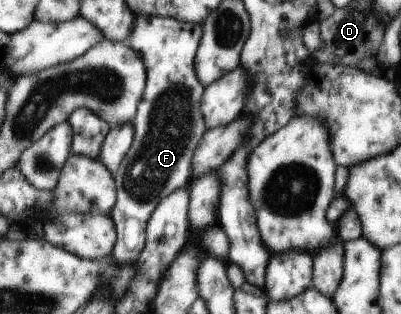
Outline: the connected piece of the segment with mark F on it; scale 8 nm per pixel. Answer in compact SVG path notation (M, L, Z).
M135 16L131 34L125 40L143 60L145 70L147 70L147 80L144 82L143 99L139 102L139 107L131 122L135 129L132 146L123 163L114 173L116 202L111 215L116 227L116 244L112 255L119 264L134 264L134 260L139 257L147 240L147 224L153 210L168 194L181 187L187 187L191 179L191 158L206 131L200 110L204 90L195 76L193 66L199 36L203 36L203 26L199 23L185 24L173 17Z

